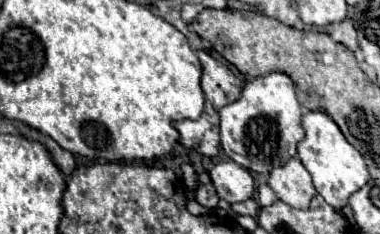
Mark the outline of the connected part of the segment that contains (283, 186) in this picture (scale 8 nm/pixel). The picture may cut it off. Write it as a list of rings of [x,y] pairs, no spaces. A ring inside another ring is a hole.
[[[290,159],[286,165],[276,167],[270,173],[268,185],[280,201],[294,209],[308,209],[312,197],[316,195],[312,177],[300,159]]]

